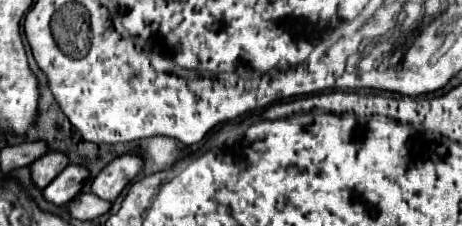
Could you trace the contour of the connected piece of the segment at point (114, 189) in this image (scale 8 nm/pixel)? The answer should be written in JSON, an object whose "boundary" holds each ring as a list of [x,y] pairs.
{"boundary":[[[120,156],[110,166],[106,166],[94,180],[90,190],[102,200],[114,202],[126,184],[134,180],[134,176],[142,170],[142,160],[138,156]]]}

